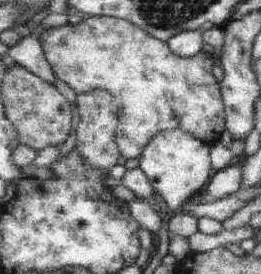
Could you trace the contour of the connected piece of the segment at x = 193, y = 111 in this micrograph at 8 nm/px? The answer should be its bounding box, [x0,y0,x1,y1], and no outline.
[39,17,227,159]

